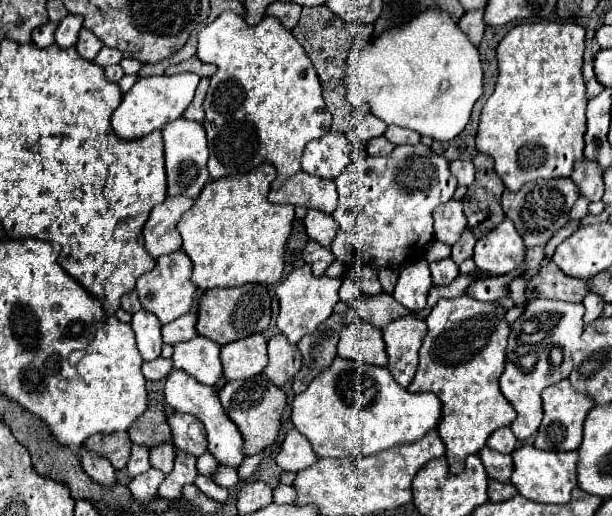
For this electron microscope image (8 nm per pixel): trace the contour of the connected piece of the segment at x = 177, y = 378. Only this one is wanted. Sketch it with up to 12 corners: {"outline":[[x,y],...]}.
{"outline":[[171,371],[165,401],[203,421],[209,451],[225,467],[247,459],[243,437],[213,387]]}

